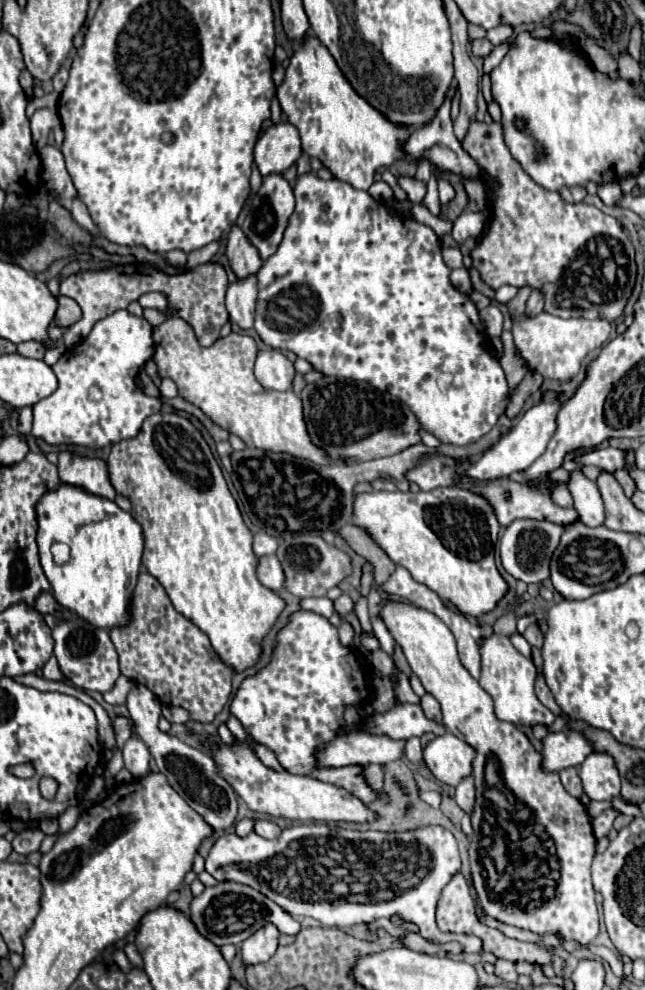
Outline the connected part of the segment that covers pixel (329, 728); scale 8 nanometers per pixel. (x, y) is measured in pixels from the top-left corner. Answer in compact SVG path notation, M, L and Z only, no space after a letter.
M298 611L292 615L288 627L284 627L278 633L278 647L274 651L272 663L256 673L254 677L248 677L242 687L236 691L230 711L234 717L240 719L248 735L272 749L280 761L280 765L288 773L296 775L312 775L318 777L320 781L334 783L338 787L344 787L352 791L360 801L372 803L378 795L372 793L372 789L364 783L360 777L360 767L340 767L340 769L314 769L314 747L326 741L332 741L336 737L336 731L344 725L344 707L346 705L358 705L360 701L372 697L372 691L366 689L366 673L364 667L360 669L360 661L354 655L352 649L346 649L338 641L338 629L330 625L328 619L322 615L310 613L310 611Z

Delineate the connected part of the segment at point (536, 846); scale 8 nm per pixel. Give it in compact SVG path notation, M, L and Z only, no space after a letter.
M386 599L382 617L396 643L402 647L414 675L442 705L444 727L476 749L476 757L472 761L472 777L476 781L476 803L472 811L474 833L470 839L468 857L472 881L486 915L500 923L528 929L536 935L548 933L562 937L562 941L576 941L580 947L588 947L600 931L600 921L590 881L590 865L596 855L596 837L592 833L586 807L564 791L558 775L540 771L540 753L518 727L512 727L512 723L500 723L496 719L490 695L464 669L458 659L454 635L434 613Z

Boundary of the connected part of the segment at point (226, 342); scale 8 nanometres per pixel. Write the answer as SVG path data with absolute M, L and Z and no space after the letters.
M176 317L154 327L152 337L156 347L152 359L158 365L160 377L174 379L180 397L200 407L208 419L224 431L238 435L248 447L296 455L298 459L308 459L318 465L342 463L312 443L302 417L300 397L294 391L280 393L260 387L252 373L258 353L254 339L230 333L228 337L218 339L212 347L200 347L192 327Z

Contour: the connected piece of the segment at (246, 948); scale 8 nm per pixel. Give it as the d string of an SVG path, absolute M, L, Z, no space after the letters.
M262 927L260 931L256 931L256 935L250 935L240 947L242 963L244 965L266 963L276 953L278 937L280 933L276 931L276 927Z

